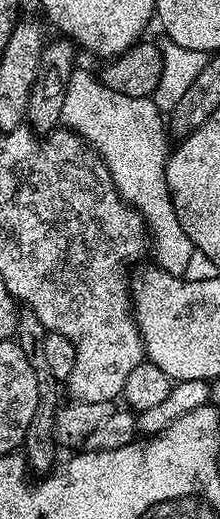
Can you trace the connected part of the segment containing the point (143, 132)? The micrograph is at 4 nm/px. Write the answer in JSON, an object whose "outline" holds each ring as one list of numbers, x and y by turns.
{"outline":[[76,67,66,87,60,120,63,128,71,129,99,155,112,176,112,182,120,198,138,210,144,218,144,227,150,238,150,253,156,256,155,264,170,275,182,277,194,246,190,235,182,231,182,223,178,223,176,204,172,202,166,183,170,134,166,128,165,114,161,113,151,97,131,97,115,93,113,89,101,83,95,72,87,73,82,67]]}

